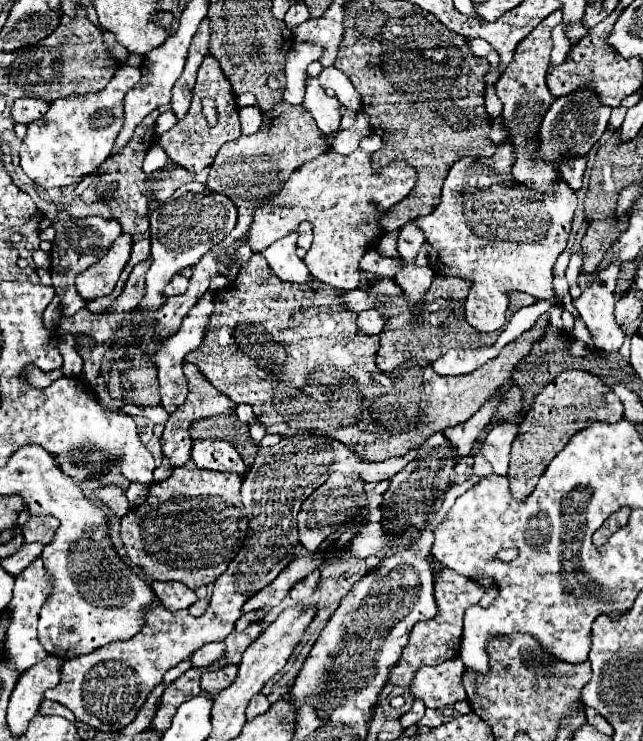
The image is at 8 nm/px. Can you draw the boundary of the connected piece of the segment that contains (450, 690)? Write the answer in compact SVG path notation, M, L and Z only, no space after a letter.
M460 658L448 660L434 668L420 668L410 686L412 696L420 698L428 708L454 706L466 700L466 690L462 686L464 662Z

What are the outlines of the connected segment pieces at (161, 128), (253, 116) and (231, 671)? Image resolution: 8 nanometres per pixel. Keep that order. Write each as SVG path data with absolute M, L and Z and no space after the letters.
M166 110L166 112L162 112L160 118L156 120L156 132L158 132L158 134L164 134L164 132L168 132L174 124L176 124L174 114L172 114L170 110Z
M248 106L239 109L239 120L241 124L241 133L244 135L252 135L258 132L260 122L262 122L262 114L256 106Z
M224 666L220 670L206 672L202 676L202 692L206 696L218 696L218 692L222 692L224 688L228 688L234 682L236 674L238 674L236 666Z

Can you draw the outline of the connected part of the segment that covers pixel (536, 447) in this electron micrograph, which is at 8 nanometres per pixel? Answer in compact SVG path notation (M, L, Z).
M566 370L554 382L550 382L534 400L532 410L526 412L524 420L520 422L520 436L516 438L510 454L510 490L514 498L528 498L538 478L544 474L552 458L568 444L568 440L588 428L592 422L620 422L624 418L622 402L614 396L612 388L602 384L598 376L592 376L582 370Z

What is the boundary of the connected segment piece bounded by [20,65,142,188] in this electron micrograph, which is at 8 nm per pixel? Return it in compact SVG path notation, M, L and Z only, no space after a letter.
M122 65L102 92L58 98L46 116L30 122L20 148L20 166L34 184L42 188L62 188L80 182L80 176L96 172L110 156L122 128L122 100L141 77L140 68Z

